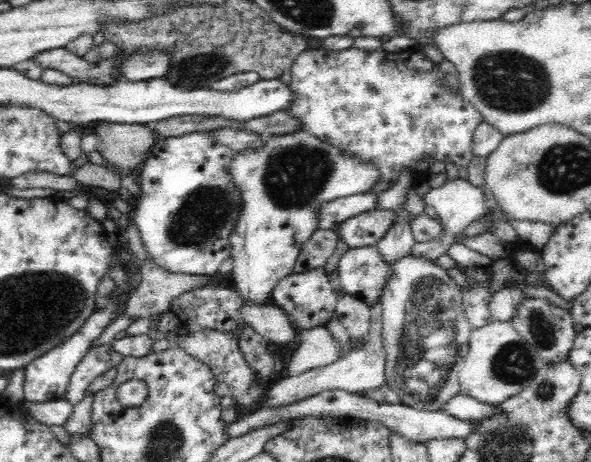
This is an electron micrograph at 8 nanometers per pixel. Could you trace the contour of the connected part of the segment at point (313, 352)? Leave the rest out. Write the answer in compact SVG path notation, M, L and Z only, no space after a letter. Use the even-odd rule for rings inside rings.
M326 325L301 328L298 335L299 344L291 354L290 360L283 366L284 377L294 377L327 366L345 356Z

